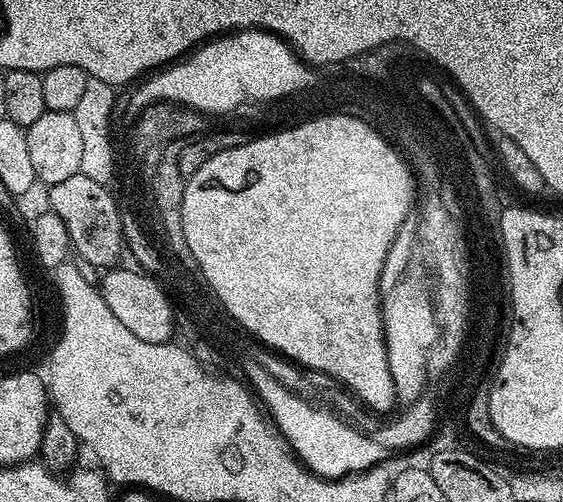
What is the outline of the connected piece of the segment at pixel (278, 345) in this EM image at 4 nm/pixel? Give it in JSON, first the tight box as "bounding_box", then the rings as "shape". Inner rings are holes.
{"bounding_box":[181,117,422,412],"shape":[[[337,117],[337,119],[326,119],[321,120],[320,123],[312,123],[312,127],[309,128],[300,127],[300,131],[292,131],[292,135],[276,135],[276,139],[264,139],[260,143],[251,143],[248,147],[238,147],[236,151],[220,151],[214,157],[210,157],[210,161],[206,161],[202,165],[202,169],[198,169],[198,174],[192,178],[190,186],[187,187],[186,193],[182,197],[181,217],[186,245],[189,246],[190,253],[196,254],[198,265],[201,266],[201,271],[205,275],[205,279],[209,282],[209,285],[218,291],[222,291],[224,294],[224,303],[229,303],[231,306],[228,314],[235,318],[250,336],[256,339],[260,338],[265,343],[265,348],[295,361],[301,368],[308,369],[308,367],[313,367],[314,370],[321,371],[322,374],[329,375],[332,379],[337,379],[340,382],[338,384],[347,388],[365,408],[375,412],[374,410],[388,411],[391,407],[396,407],[398,401],[402,403],[412,402],[420,391],[420,379],[422,379],[422,375],[408,375],[408,367],[404,367],[404,363],[400,363],[400,359],[387,361],[387,345],[384,342],[384,322],[381,319],[380,290],[376,287],[376,271],[380,271],[380,259],[384,259],[384,250],[388,247],[388,239],[392,239],[392,231],[396,231],[396,223],[400,223],[400,219],[404,219],[404,207],[409,206],[408,175],[404,175],[404,167],[400,167],[400,162],[397,161],[396,155],[392,155],[392,151],[388,151],[388,147],[384,147],[384,143],[380,143],[380,139],[376,139],[376,135],[372,135],[372,131],[368,131],[368,127],[360,127],[360,123],[356,123],[353,119]],[[393,382],[398,384],[398,391],[401,394],[398,400],[392,396]]]}

